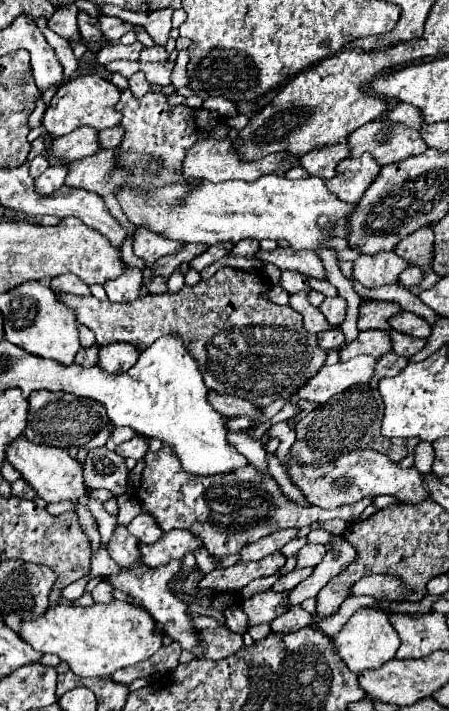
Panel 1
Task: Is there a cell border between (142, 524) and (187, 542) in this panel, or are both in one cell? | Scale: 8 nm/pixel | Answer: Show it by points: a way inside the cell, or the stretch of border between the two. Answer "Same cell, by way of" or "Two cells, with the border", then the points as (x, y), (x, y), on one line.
Two cells, with the border (139, 543), (154, 544), (154, 542), (157, 542), (163, 536), (163, 533)

